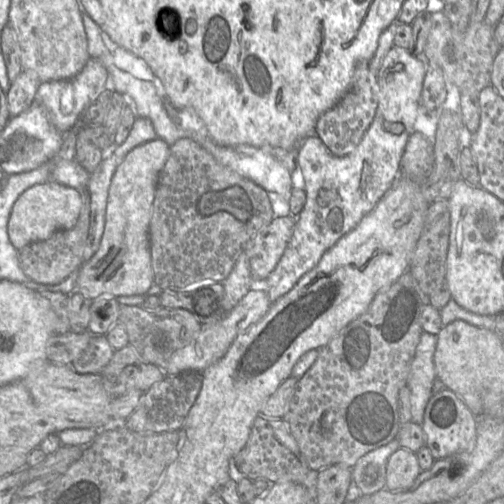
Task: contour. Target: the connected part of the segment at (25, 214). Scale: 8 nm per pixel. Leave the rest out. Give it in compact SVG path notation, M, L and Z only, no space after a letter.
M48 181L27 189L15 202L8 221L8 236L19 251L27 245L49 238L60 230L73 228L82 209L82 194L74 188Z

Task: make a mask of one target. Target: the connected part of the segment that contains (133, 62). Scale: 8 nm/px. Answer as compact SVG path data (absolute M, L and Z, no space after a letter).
M100 28L99 33L105 46L113 55L115 66L132 74L136 78L151 81L156 89L156 93L163 102L163 99L166 97L166 91L161 80L152 72L149 65L142 58L115 43L110 36Z

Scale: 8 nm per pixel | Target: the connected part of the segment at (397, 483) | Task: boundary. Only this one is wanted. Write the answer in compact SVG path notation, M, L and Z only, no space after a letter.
M400 447L388 460L385 489L391 492L407 490L421 472L416 453Z

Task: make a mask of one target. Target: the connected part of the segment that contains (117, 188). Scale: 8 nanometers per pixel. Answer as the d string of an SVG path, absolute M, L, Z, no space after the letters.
M161 138L132 149L116 169L109 188L103 237L96 254L80 267L76 290L93 301L101 297L147 296L154 284L149 225L158 177L170 146Z

